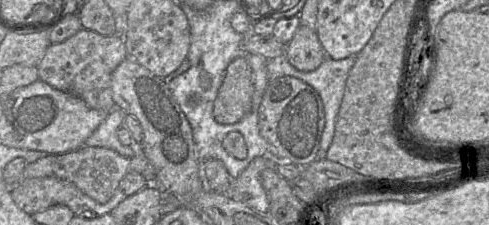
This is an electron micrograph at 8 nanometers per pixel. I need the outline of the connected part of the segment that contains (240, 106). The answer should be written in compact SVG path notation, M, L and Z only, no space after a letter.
M246 53L239 56L227 66L223 81L218 88L214 101L213 116L220 124L234 124L240 121L251 109L253 86L253 71L248 57L253 56Z

